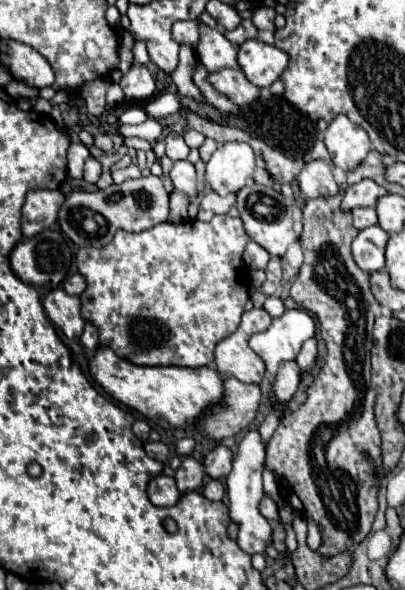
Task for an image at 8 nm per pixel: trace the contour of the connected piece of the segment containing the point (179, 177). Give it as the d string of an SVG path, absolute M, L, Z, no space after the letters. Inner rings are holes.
M175 161L173 169L169 173L175 191L185 193L189 197L197 195L197 187L195 187L195 165L189 161Z

